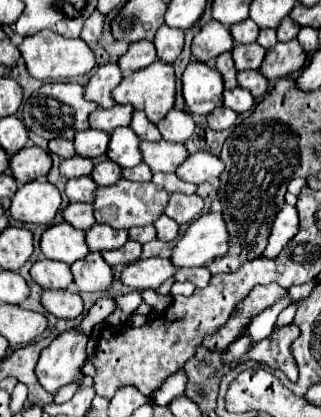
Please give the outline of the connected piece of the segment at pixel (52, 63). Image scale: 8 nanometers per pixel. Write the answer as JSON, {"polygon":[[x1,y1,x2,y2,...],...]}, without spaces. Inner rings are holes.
{"polygon":[[38,32,34,36,24,38,24,42,18,46,22,52,22,58,26,62,26,68,30,76,44,80,44,82,68,82,76,76,88,74,94,68,94,54,92,48,80,40,80,38,62,38,56,32]]}

